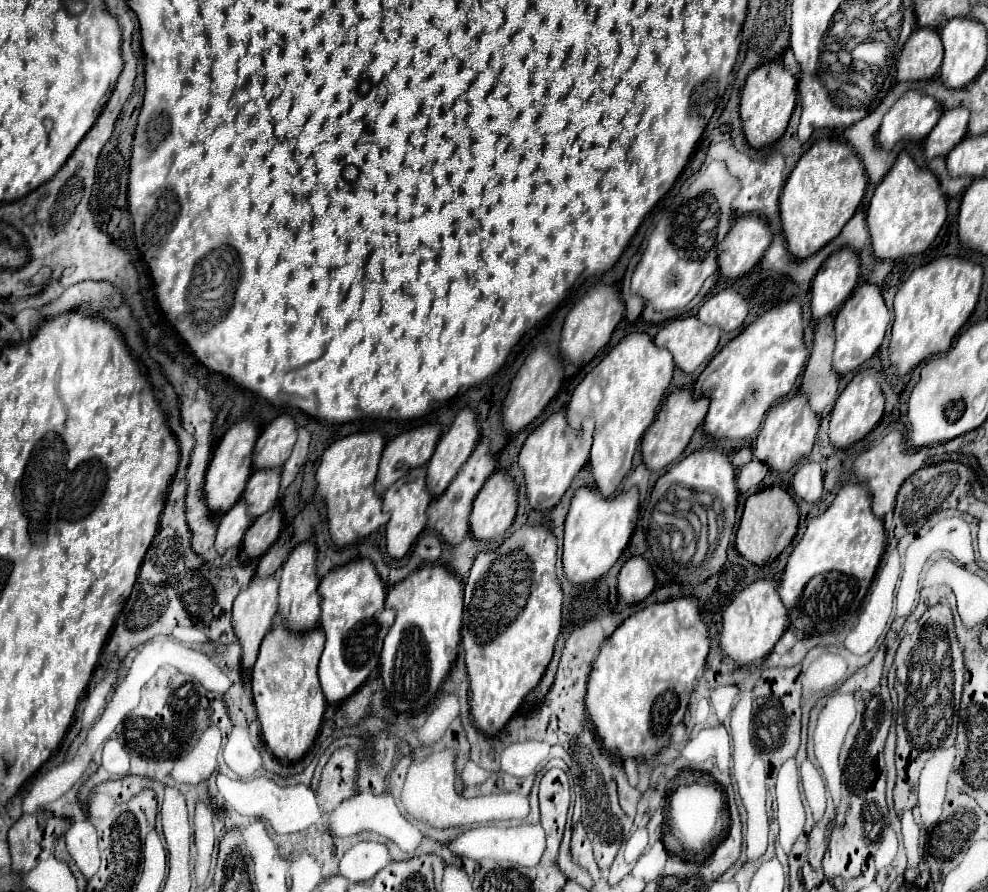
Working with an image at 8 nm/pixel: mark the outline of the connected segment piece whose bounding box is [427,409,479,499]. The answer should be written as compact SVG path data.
M463 409L451 429L439 439L439 445L427 463L427 491L437 499L459 473L479 441L479 427L473 411Z

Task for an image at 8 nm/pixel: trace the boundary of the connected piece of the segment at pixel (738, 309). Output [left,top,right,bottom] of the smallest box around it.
[699,289,749,333]

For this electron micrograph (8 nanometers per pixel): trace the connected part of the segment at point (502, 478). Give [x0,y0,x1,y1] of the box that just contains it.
[469,471,517,541]

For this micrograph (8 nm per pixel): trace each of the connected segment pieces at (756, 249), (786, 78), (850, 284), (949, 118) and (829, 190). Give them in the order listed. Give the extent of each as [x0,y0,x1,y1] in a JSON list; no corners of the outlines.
[[717,215,771,279],[741,63,797,149],[811,249,859,319],[925,107,969,161],[781,141,867,259]]

